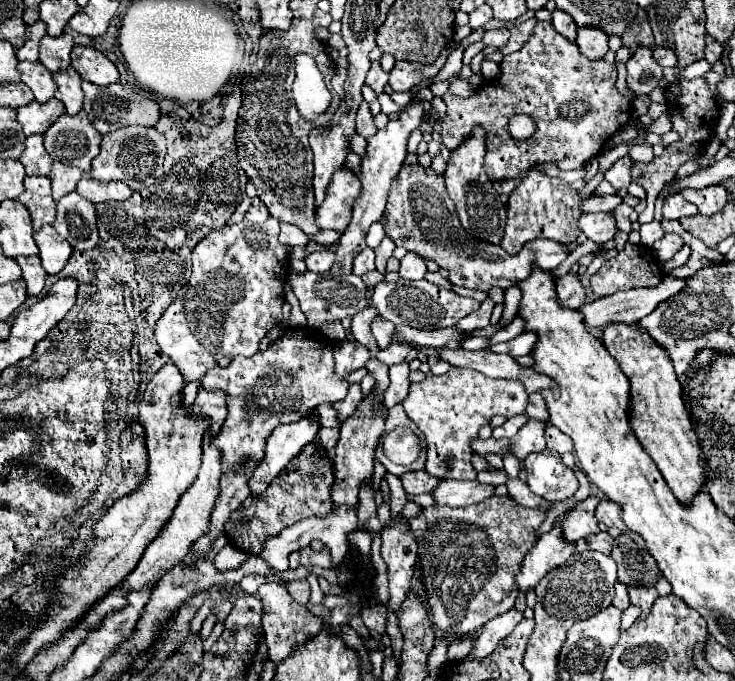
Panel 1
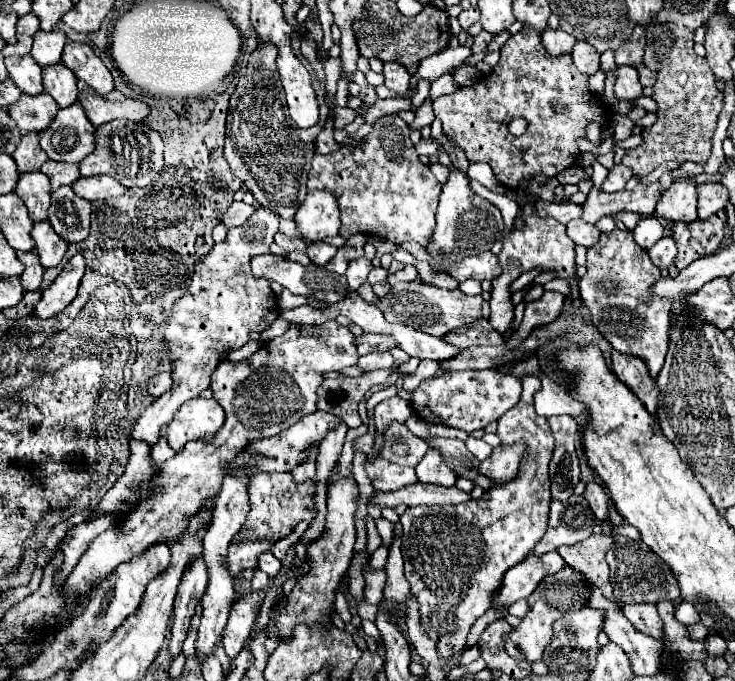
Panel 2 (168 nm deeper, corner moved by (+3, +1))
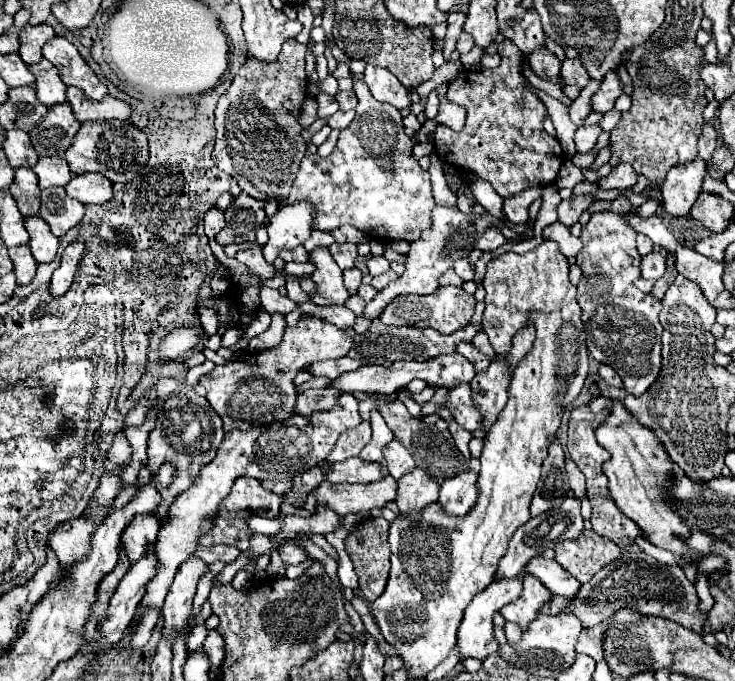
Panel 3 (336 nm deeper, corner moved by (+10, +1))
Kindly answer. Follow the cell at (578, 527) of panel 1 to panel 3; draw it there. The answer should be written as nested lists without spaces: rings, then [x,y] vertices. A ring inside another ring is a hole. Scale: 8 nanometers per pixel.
[[[566,498],[562,502],[562,506],[552,508],[548,512],[544,512],[542,516],[530,518],[510,538],[508,552],[500,560],[500,566],[498,566],[498,572],[496,572],[494,580],[512,580],[512,578],[518,578],[520,572],[522,572],[522,568],[526,566],[526,562],[530,558],[542,554],[548,548],[554,548],[556,544],[560,544],[564,540],[576,540],[582,530],[584,530],[584,524],[582,524],[582,516],[580,516],[580,500],[578,498]]]

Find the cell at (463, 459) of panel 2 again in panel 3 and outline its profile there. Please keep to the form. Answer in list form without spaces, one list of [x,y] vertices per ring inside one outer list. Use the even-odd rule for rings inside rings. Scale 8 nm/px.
[[[368,396],[366,400],[362,400],[360,402],[360,416],[364,420],[368,420],[368,416],[372,414],[372,410],[378,410],[384,416],[388,428],[394,432],[394,438],[412,454],[412,458],[416,462],[416,468],[424,470],[428,476],[432,476],[438,482],[442,482],[444,478],[450,478],[450,476],[456,476],[456,474],[464,472],[466,458],[456,448],[456,444],[452,440],[452,434],[448,430],[438,430],[434,424],[426,424],[422,420],[412,418],[400,398],[394,398],[394,400],[386,402],[386,404],[382,404],[382,406],[378,404],[380,398],[382,396]]]

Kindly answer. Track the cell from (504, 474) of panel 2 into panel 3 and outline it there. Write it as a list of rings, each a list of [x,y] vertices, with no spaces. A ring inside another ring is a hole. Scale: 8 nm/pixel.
[[[462,472],[454,478],[446,478],[440,484],[438,504],[448,516],[462,516],[470,512],[470,508],[474,506],[474,498],[478,498],[476,478],[476,472]]]

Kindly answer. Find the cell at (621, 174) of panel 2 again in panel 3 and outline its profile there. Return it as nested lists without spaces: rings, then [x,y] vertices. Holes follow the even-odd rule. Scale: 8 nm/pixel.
[[[618,164],[616,168],[612,168],[612,172],[606,178],[598,180],[598,186],[602,190],[620,190],[624,192],[626,188],[636,184],[636,172],[630,164]]]

